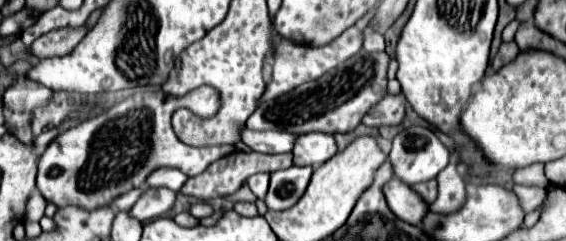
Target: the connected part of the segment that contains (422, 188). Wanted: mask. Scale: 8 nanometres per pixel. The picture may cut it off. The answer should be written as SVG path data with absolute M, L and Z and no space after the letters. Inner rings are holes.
M427 181L427 183L419 183L413 187L427 203L433 203L437 199L437 181Z

